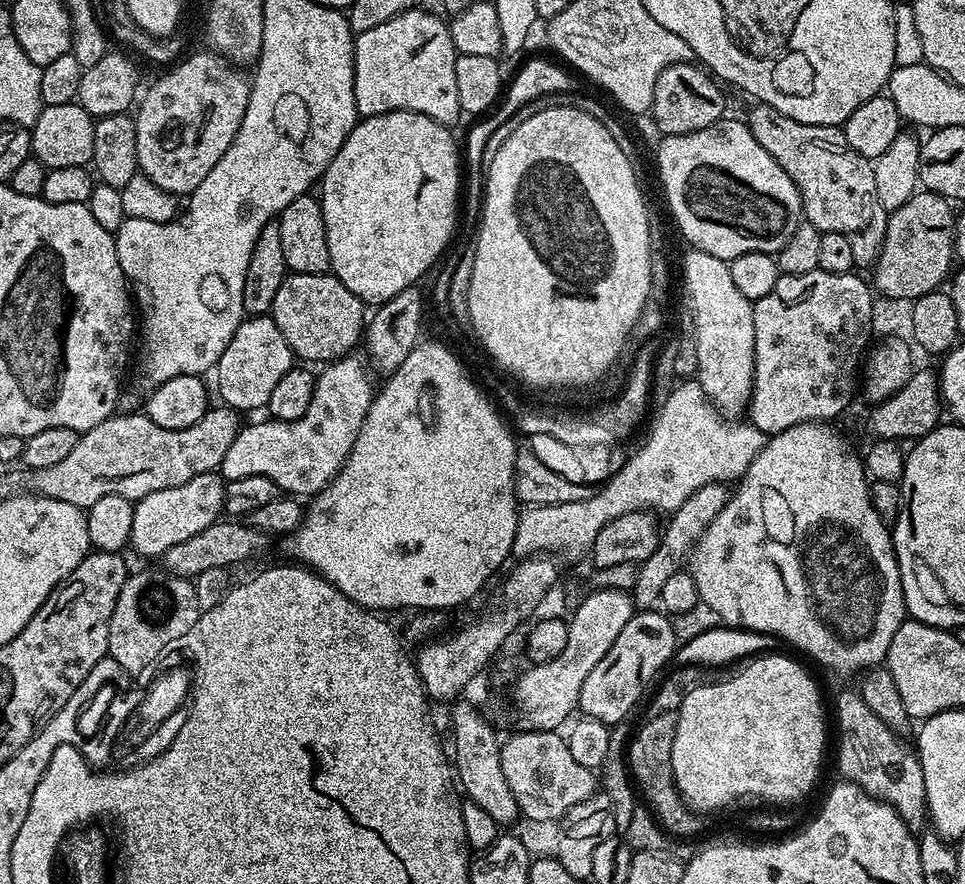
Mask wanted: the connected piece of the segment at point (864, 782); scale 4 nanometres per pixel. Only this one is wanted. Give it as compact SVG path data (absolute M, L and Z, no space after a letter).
M859 691L844 692L836 700L836 728L840 731L840 745L836 748L836 764L840 767L840 772L845 781L856 784L866 794L873 796L875 800L883 800L890 805L906 822L906 826L914 834L925 831L928 819L928 803L926 802L926 782L922 778L922 766L915 751L903 744L901 737L882 718L876 717L862 702Z

